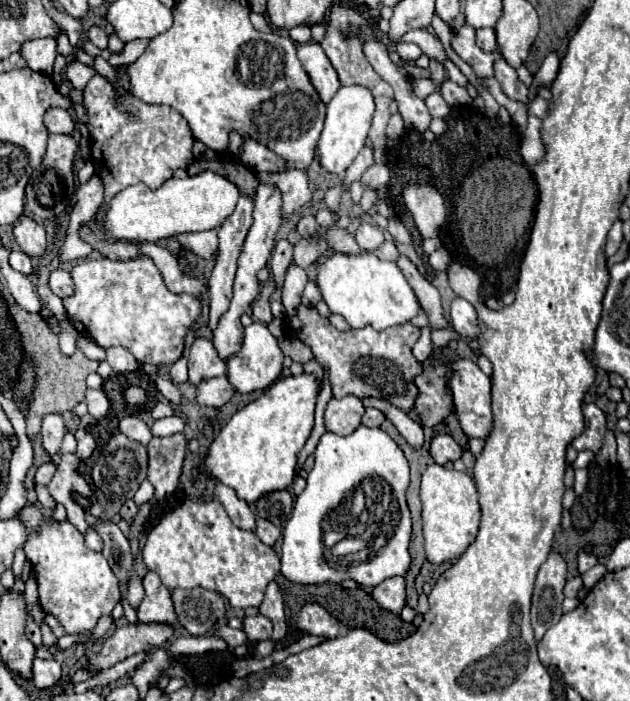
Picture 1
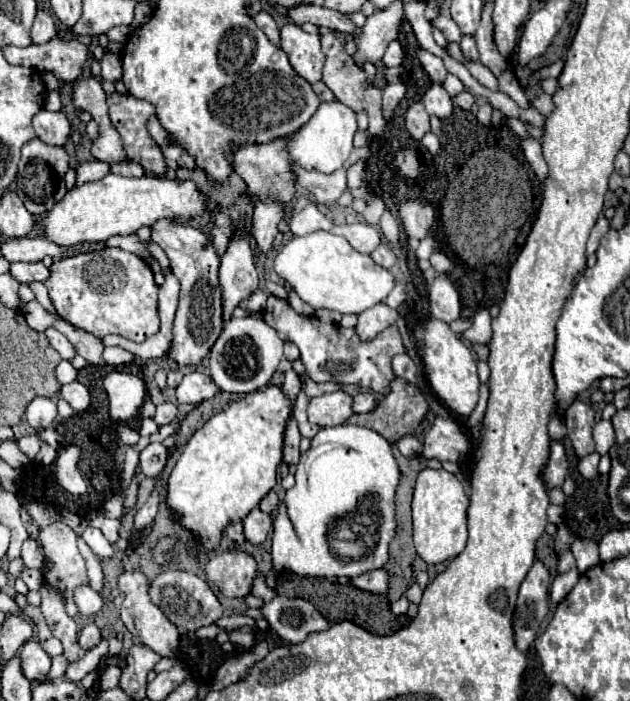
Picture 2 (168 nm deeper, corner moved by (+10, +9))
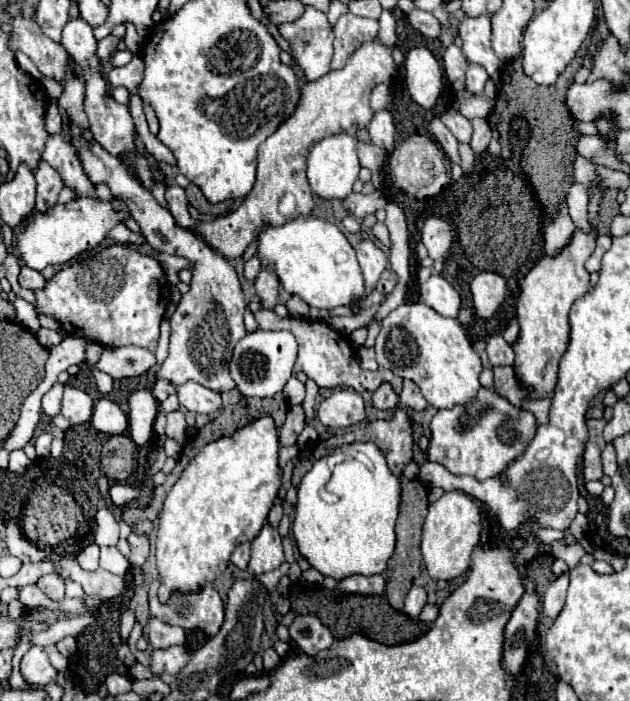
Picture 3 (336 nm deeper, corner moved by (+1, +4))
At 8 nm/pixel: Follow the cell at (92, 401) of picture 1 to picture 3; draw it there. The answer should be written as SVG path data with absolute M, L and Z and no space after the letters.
M67 386L59 414L63 414L67 420L71 420L71 424L83 424L93 414L93 400L87 392Z

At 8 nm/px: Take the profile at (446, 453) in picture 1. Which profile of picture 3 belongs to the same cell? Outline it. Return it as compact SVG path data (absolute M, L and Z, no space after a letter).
M481 388L477 400L469 406L439 410L431 418L429 462L445 466L451 474L467 474L477 480L487 480L501 474L507 464L517 460L535 436L537 420L531 412L513 406L493 388Z

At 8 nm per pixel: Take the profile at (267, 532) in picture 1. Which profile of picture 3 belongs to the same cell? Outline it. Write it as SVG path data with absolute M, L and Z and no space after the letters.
M265 524L257 538L251 542L251 562L249 562L249 572L255 576L261 576L265 572L271 572L279 568L285 562L283 556L283 544L281 536L275 528Z

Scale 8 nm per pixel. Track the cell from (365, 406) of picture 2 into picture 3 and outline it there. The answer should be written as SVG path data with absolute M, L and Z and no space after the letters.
M381 384L375 392L373 392L373 406L379 410L393 410L399 402L399 396L393 392L391 384Z

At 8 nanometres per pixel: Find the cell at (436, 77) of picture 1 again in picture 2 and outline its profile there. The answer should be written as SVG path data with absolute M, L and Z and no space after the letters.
M462 91L462 93L458 93L456 97L452 97L452 101L454 101L454 107L460 107L460 109L468 111L468 109L472 107L472 103L474 103L474 97L472 97L472 93Z

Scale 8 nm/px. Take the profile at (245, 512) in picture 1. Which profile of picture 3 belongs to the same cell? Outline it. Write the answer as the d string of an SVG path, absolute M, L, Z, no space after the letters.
M245 542L245 544L239 544L239 546L235 548L235 552L231 554L231 562L233 562L237 568L241 568L241 570L247 568L247 564L249 564L249 544L247 544L247 542Z

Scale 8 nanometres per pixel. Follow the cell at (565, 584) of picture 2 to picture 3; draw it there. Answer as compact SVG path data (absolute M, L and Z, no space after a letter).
M565 574L547 588L547 592L543 594L543 614L545 616L555 618L561 612L565 604L565 596L567 596L567 586L569 586L569 576Z

